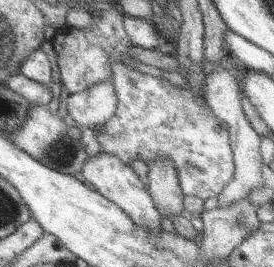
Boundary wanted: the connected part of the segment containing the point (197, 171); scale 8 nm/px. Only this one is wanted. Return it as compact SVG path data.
M121 61L111 62L110 78L115 92L116 108L111 118L100 126L98 134L94 134L100 153L113 156L129 167L133 160L143 162L148 168L157 160L168 161L177 176L182 197L193 196L203 201L216 197L232 178L234 165L228 144L228 133L221 128L202 99L196 98L185 88L176 87L165 79L136 71Z

